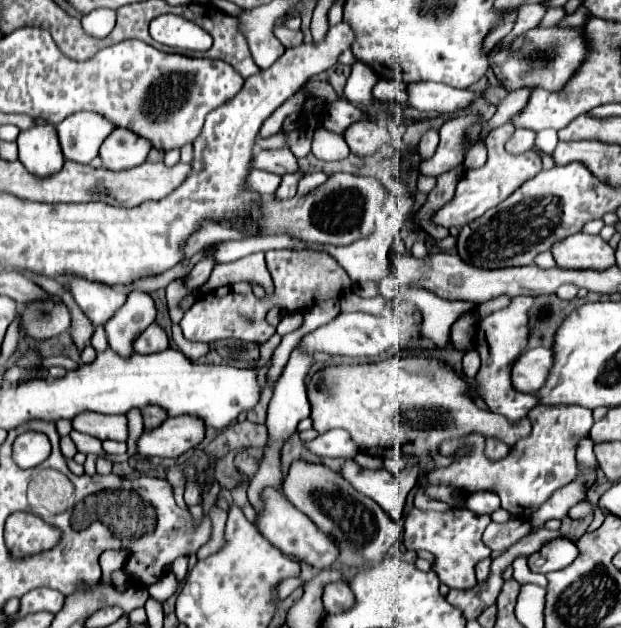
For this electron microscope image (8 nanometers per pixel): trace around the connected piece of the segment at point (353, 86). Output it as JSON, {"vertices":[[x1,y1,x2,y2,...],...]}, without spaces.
{"vertices":[[354,63,352,65,352,75,348,77,348,83,344,87,344,99,362,105,362,107,374,107,380,101,372,97,372,87,374,87,374,71,366,67,366,63]]}

